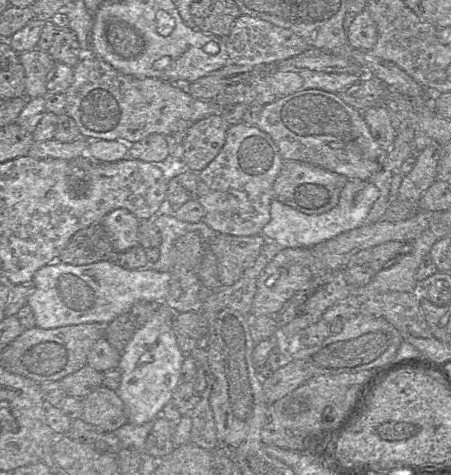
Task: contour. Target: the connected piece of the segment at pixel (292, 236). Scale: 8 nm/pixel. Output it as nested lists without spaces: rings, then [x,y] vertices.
[[[348,179],[340,193],[338,204],[322,214],[305,214],[273,199],[270,205],[270,221],[262,229],[261,234],[267,240],[275,241],[282,248],[313,247],[343,232],[364,225],[378,197],[379,190],[371,181]]]

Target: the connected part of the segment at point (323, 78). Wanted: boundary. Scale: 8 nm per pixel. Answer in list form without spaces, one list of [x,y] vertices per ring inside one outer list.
[[[300,69],[297,72],[304,80],[301,90],[319,89],[335,94],[340,93],[344,88],[369,76],[346,73],[324,73],[308,69]]]

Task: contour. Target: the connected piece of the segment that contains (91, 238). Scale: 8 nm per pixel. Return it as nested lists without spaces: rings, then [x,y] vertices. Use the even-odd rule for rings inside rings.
[[[98,222],[76,232],[57,260],[75,266],[101,261],[118,263],[119,254],[102,222]]]

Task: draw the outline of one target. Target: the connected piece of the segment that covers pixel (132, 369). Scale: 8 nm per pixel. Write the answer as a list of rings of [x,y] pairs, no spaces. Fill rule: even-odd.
[[[159,304],[152,317],[137,328],[122,351],[119,363],[121,383],[116,393],[125,405],[128,423],[142,425],[161,416],[165,405],[172,402],[173,393],[181,383],[181,369],[185,357],[173,331],[175,313]]]

